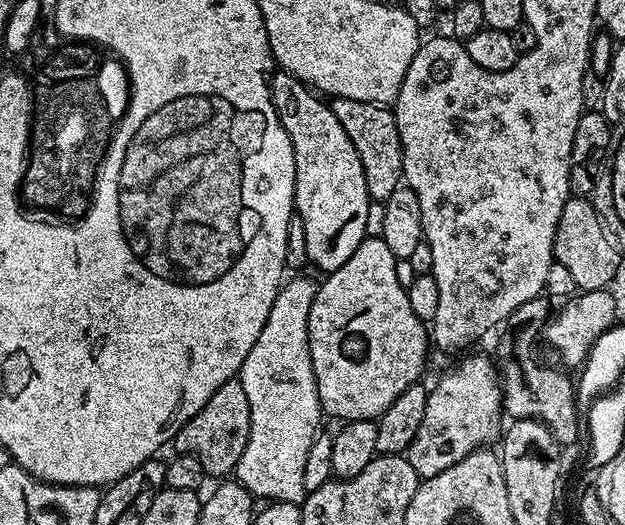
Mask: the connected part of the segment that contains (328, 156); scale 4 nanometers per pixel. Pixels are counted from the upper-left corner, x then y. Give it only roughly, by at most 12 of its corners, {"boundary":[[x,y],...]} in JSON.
{"boundary":[[269,84],[295,156],[307,260],[328,274],[367,237],[361,159],[326,100]]}

